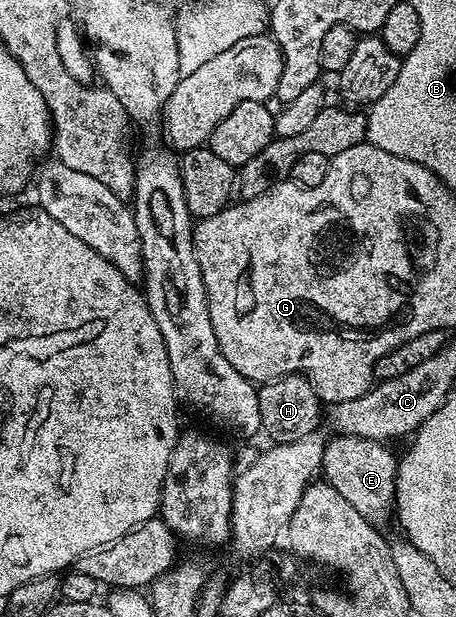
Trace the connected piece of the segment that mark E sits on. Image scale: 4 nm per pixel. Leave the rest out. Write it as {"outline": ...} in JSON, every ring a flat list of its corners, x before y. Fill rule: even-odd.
{"outline":[[333,435,326,442,321,462,324,482,331,484,339,497,343,497,373,527,384,528,384,523,395,515,395,485,397,484,398,456,388,451,379,439,355,437,354,435]]}

